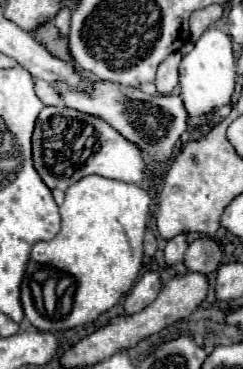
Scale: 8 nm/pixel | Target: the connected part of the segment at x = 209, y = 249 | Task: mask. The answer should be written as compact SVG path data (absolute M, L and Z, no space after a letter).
M199 237L189 243L183 263L191 273L209 275L219 267L221 261L221 247L213 237Z

